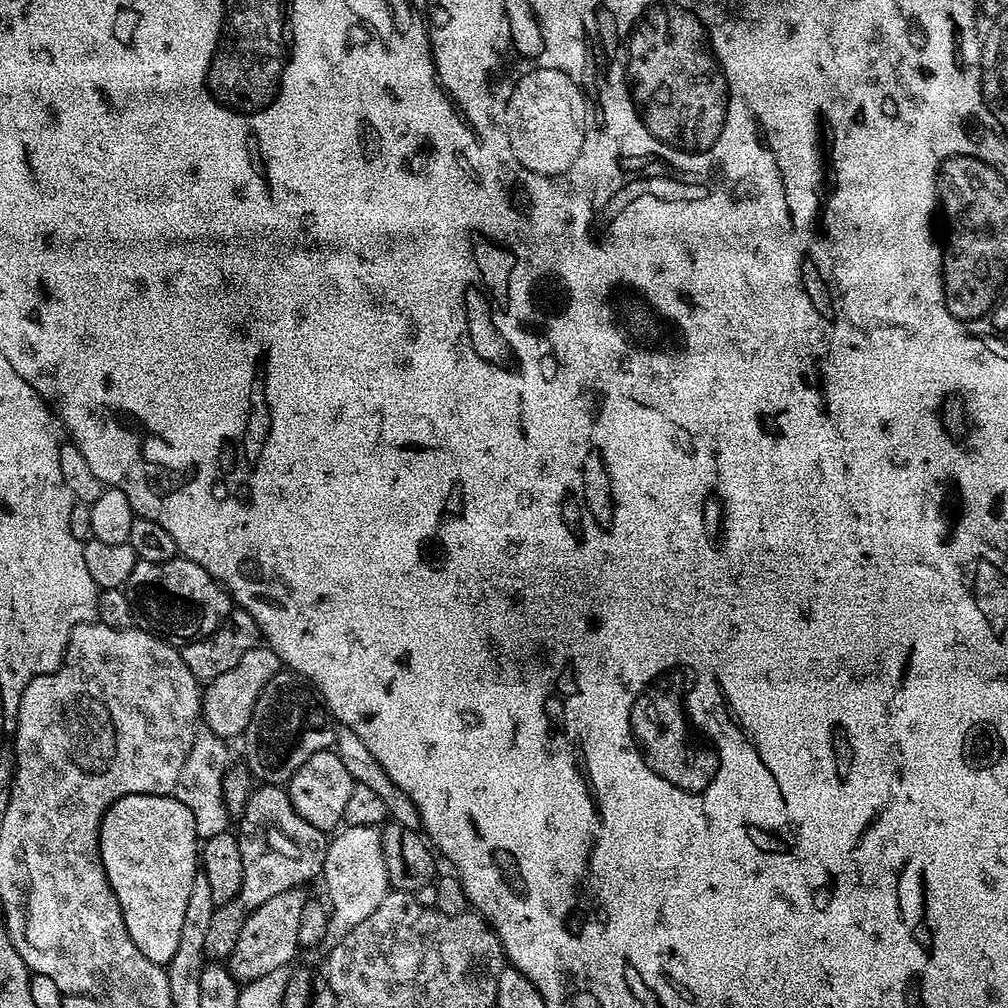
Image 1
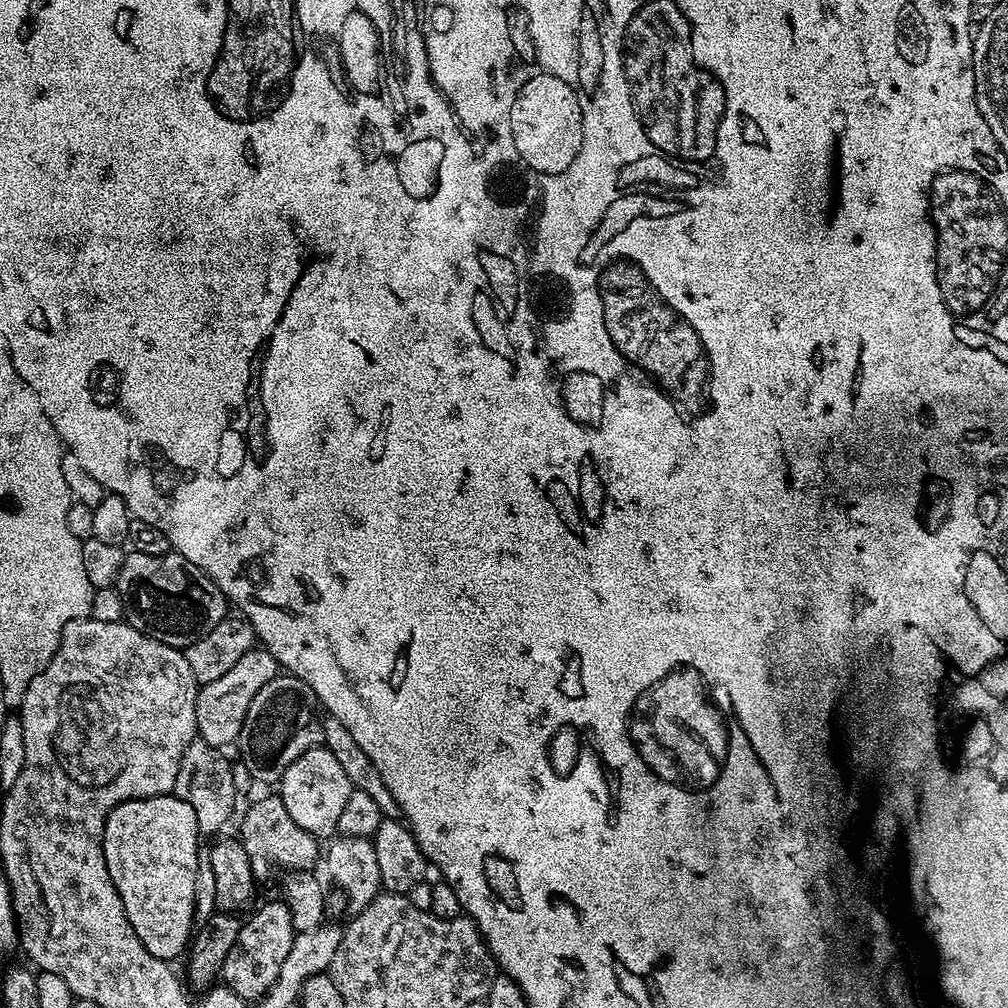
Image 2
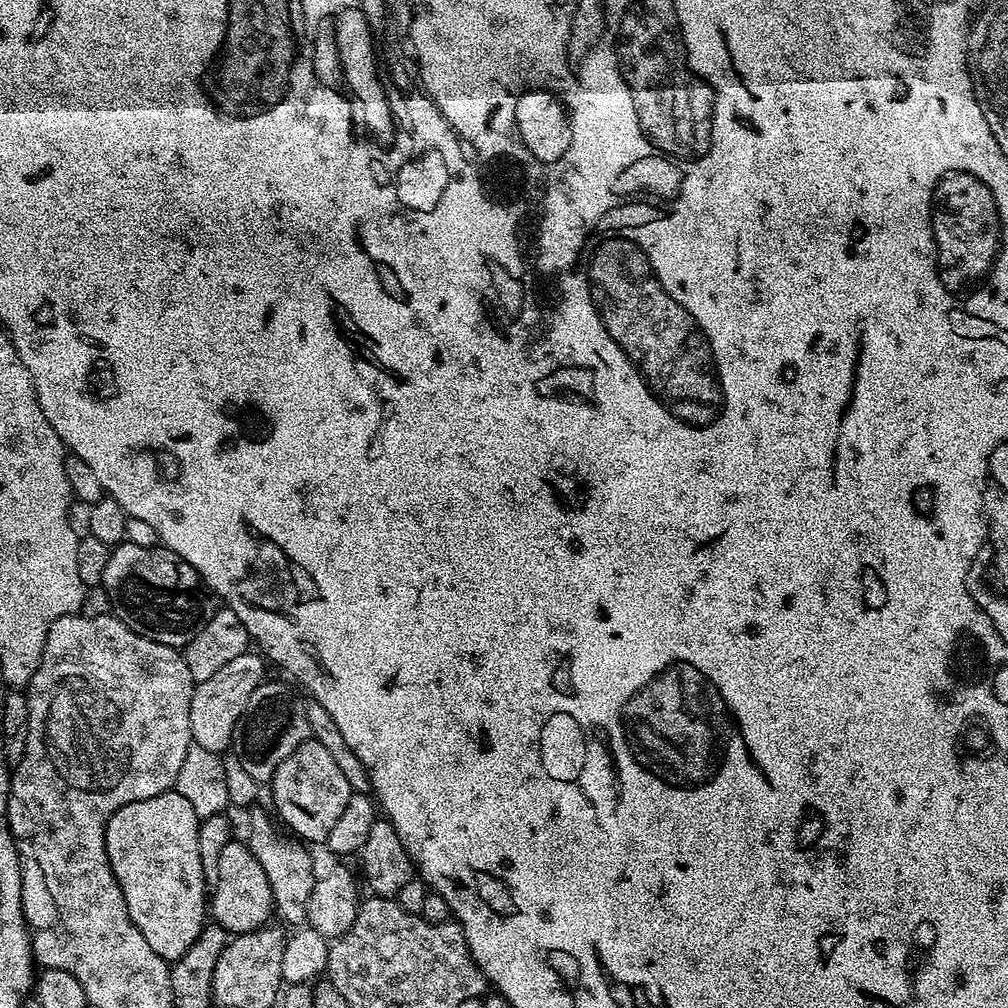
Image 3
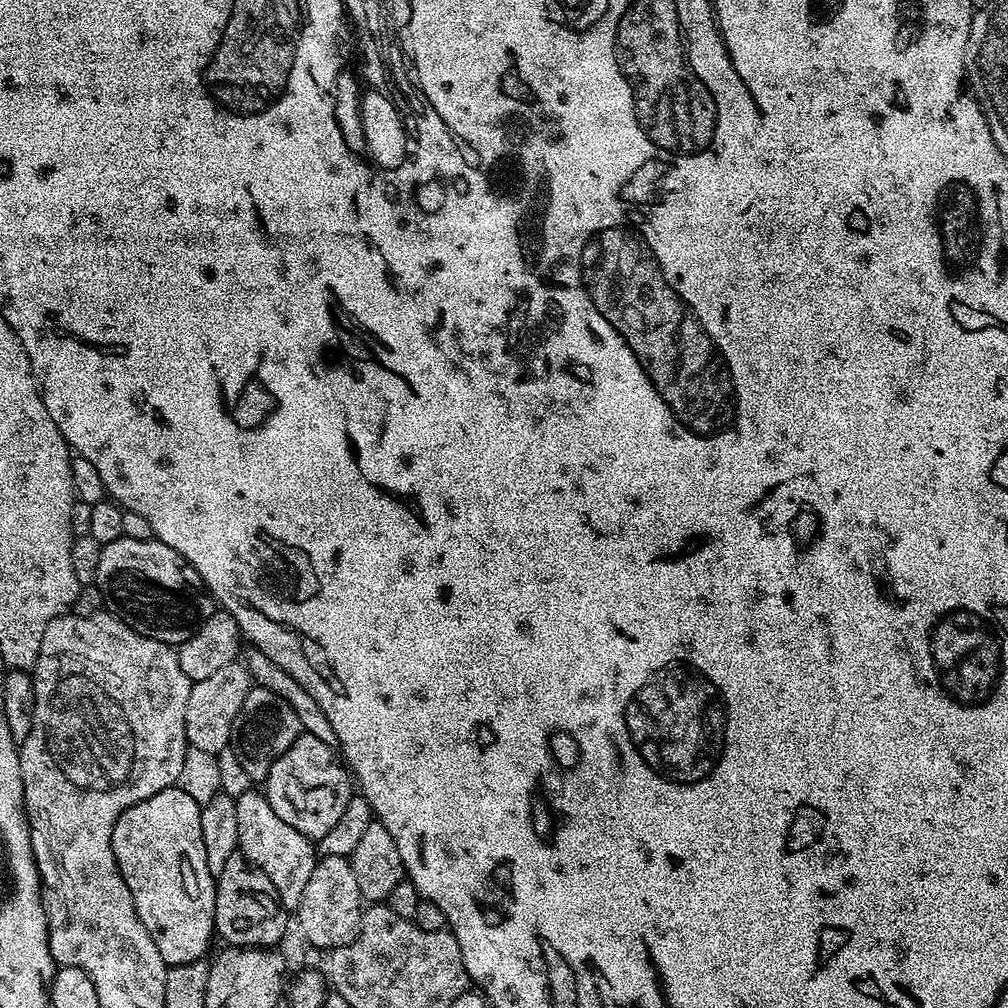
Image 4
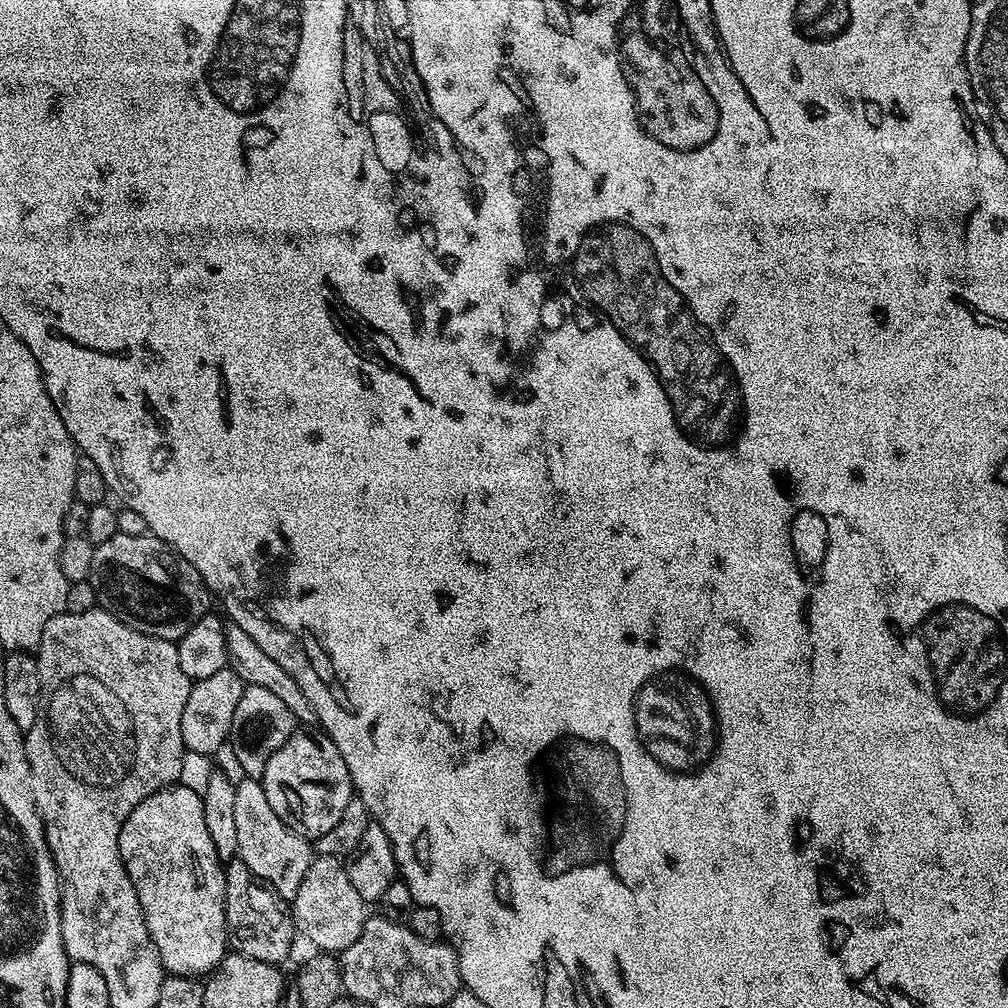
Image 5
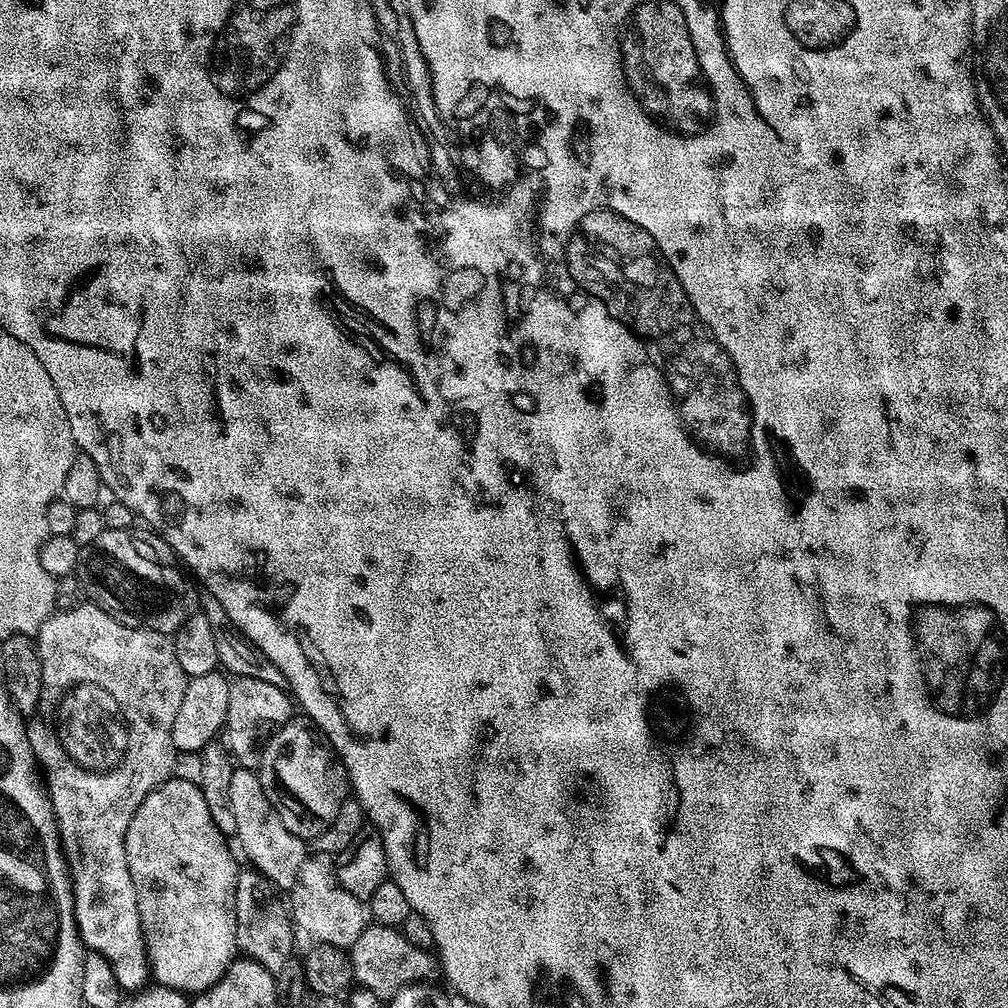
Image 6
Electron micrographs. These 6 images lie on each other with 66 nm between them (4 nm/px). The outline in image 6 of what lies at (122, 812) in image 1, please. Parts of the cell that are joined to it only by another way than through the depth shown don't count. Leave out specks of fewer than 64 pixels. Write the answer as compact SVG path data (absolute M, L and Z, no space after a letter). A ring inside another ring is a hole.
M175 778L165 780L163 784L156 787L146 797L142 802L142 806L138 806L134 818L130 818L130 826L126 830L126 838L124 839L124 853L126 854L126 862L132 879L132 893L136 897L140 929L144 935L144 955L148 961L151 979L159 987L172 988L175 992L185 994L202 993L224 977L225 972L227 972L228 967L231 966L234 957L237 955L236 921L232 918L232 897L236 894L238 867L236 868L236 860L232 857L232 852L228 849L228 844L224 840L227 840L225 835L212 821L212 815L206 806L204 795L200 793L200 785L194 782L186 782Z

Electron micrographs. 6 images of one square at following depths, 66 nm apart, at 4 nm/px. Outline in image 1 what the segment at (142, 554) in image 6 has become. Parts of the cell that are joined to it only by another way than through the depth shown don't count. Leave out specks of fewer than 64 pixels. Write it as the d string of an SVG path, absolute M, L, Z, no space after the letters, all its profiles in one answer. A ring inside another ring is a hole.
M177 558L170 562L146 562L137 560L126 585L128 600L132 603L132 611L137 617L145 620L143 623L160 639L168 641L173 646L189 644L191 640L200 640L204 636L214 634L220 623L233 611L234 605L228 591L218 583L202 566L192 560Z

